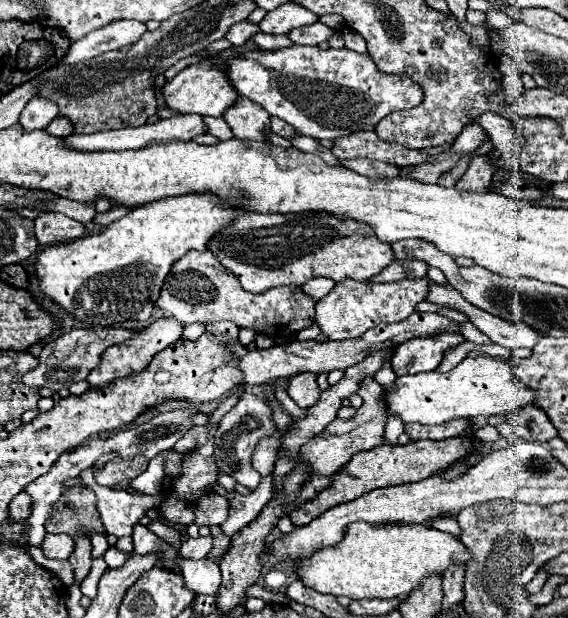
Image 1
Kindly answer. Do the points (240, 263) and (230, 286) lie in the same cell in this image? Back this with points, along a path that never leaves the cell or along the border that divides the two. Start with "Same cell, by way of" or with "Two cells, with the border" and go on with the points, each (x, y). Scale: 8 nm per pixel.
Two cells, with the border (214, 255), (216, 255), (217, 260), (220, 260), (220, 263), (228, 271), (232, 271), (236, 275), (240, 280), (241, 286), (246, 291), (257, 295)

